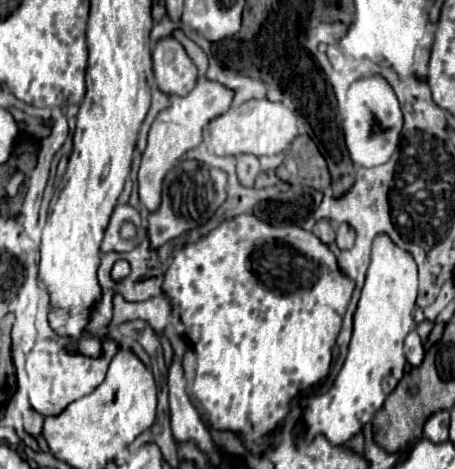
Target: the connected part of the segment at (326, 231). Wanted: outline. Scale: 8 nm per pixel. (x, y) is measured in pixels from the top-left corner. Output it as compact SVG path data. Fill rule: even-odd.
M317 220L311 232L313 232L323 244L333 244L333 242L335 242L335 230L331 228L329 220Z

